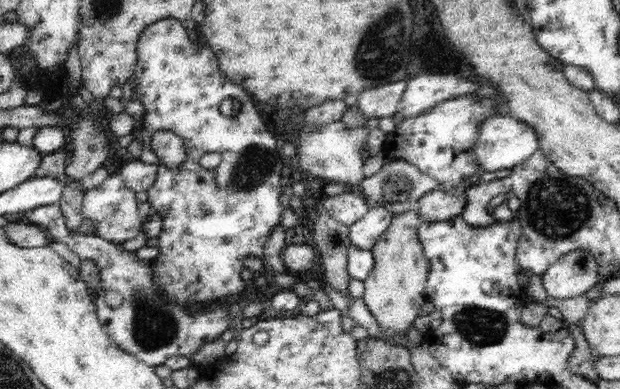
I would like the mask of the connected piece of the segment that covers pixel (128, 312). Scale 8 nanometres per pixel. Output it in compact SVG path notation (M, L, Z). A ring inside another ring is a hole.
M58 203L37 207L24 214L29 223L42 227L51 240L67 244L79 255L81 262L95 261L101 282L101 292L96 300L99 321L115 345L141 363L163 365L173 356L183 356L191 362L203 346L216 342L217 337L221 337L229 328L229 308L193 312L191 308L167 300L167 295L163 295L163 290L155 283L154 267L150 266L149 261L135 255L135 251L121 250L119 245L97 235L71 234Z

